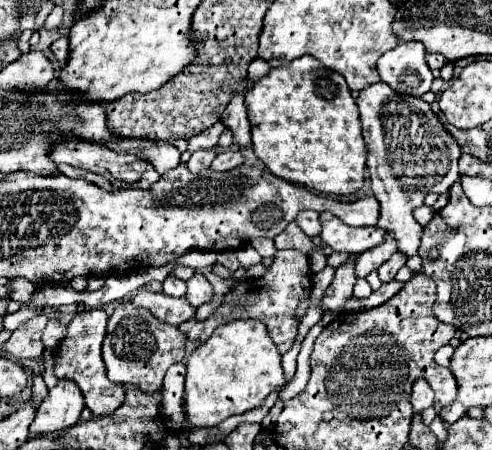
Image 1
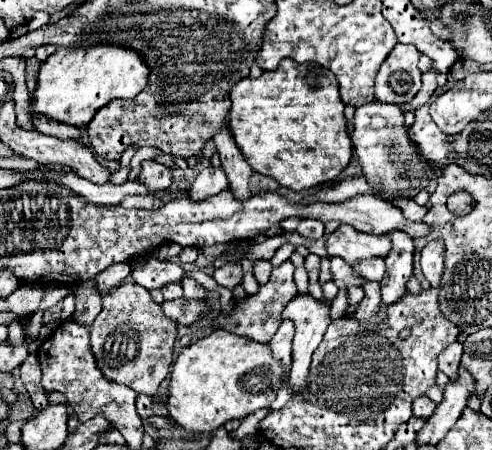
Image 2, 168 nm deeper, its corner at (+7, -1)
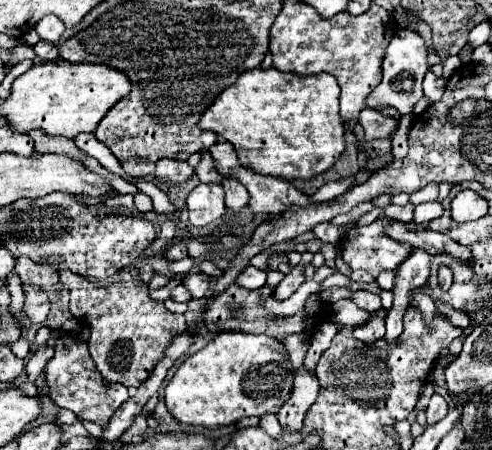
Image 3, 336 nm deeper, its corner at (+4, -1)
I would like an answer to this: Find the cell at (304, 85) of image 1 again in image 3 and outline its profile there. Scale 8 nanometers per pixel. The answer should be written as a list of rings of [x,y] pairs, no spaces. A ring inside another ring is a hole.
[[[251,69],[227,87],[197,123],[229,141],[243,167],[287,181],[313,179],[331,169],[345,151],[345,125],[339,115],[339,85],[333,75],[293,75],[277,69]]]

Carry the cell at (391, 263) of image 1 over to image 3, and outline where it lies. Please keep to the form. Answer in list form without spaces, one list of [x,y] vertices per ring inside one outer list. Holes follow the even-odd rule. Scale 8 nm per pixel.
[[[383,307],[369,313],[369,319],[363,325],[353,327],[353,335],[363,343],[371,343],[371,341],[383,337],[385,335],[385,313],[387,311]]]

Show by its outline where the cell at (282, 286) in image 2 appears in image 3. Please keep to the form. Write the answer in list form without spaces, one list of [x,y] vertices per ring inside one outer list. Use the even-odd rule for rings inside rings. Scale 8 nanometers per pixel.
[[[293,267],[293,271],[289,275],[285,275],[285,279],[275,287],[273,297],[275,299],[287,299],[291,293],[295,293],[299,289],[299,285],[305,281],[303,271],[299,267]]]

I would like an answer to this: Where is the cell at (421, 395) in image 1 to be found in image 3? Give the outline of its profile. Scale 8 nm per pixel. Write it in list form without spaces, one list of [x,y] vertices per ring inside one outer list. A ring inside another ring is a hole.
[[[435,393],[435,395],[429,399],[429,405],[427,405],[427,423],[429,423],[429,425],[437,423],[439,419],[443,419],[443,417],[447,415],[447,411],[449,411],[449,409],[447,409],[445,399]]]

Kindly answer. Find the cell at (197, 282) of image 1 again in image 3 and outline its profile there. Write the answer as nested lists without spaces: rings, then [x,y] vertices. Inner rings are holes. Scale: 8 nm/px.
[[[187,273],[185,275],[185,287],[193,297],[205,297],[209,291],[209,277],[205,273]]]

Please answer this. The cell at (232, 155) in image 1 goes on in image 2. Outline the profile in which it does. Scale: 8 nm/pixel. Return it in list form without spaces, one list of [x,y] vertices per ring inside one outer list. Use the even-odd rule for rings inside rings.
[[[206,167],[194,179],[188,195],[190,195],[192,201],[204,201],[204,199],[208,199],[212,195],[218,195],[226,187],[228,187],[228,179],[224,179],[224,169],[222,167],[218,167],[218,169]]]

